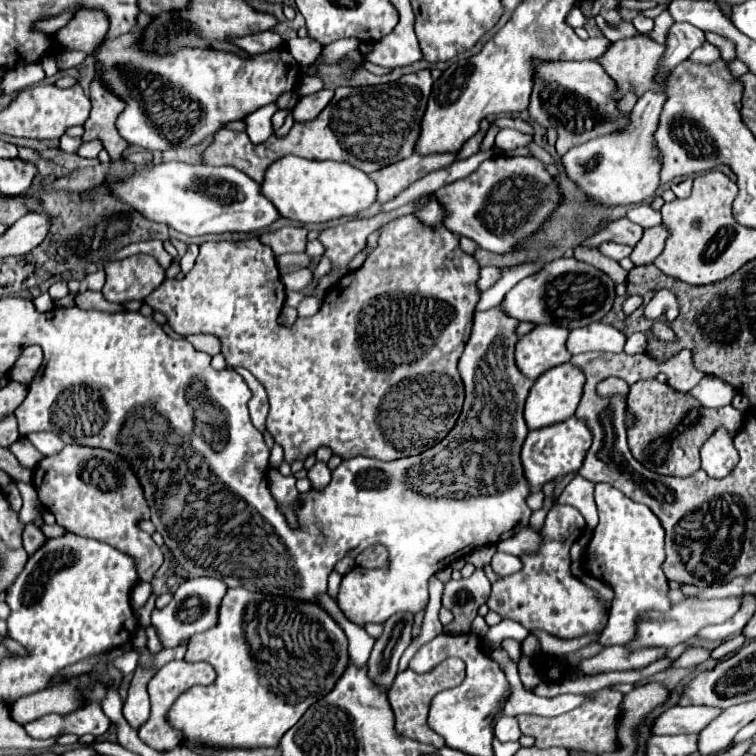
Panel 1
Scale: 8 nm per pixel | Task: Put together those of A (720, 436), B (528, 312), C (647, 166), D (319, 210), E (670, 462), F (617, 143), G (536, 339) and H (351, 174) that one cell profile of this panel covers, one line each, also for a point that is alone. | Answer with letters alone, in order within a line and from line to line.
A
B
C F
D H
E
G

